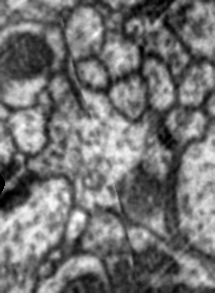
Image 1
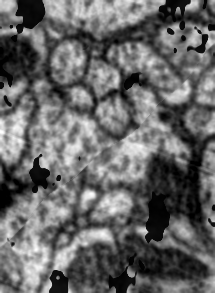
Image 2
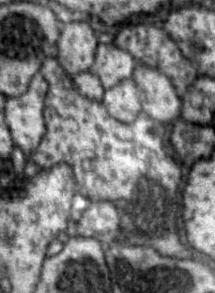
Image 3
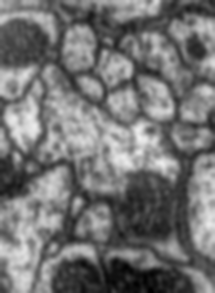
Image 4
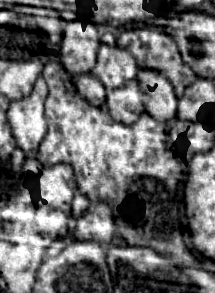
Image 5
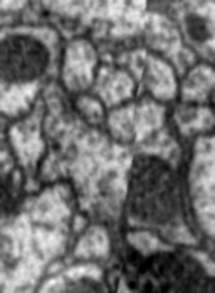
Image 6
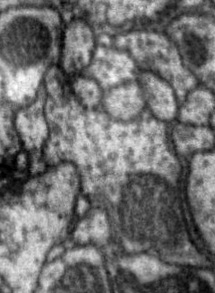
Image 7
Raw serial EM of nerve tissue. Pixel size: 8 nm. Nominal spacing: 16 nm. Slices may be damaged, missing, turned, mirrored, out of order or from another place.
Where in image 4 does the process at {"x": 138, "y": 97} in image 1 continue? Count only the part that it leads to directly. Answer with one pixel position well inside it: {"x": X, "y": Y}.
{"x": 123, "y": 105}

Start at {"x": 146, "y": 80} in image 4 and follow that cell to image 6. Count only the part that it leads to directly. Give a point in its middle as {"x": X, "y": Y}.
{"x": 161, "y": 82}

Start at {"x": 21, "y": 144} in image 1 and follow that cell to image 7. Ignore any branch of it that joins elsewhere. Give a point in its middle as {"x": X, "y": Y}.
{"x": 31, "y": 121}

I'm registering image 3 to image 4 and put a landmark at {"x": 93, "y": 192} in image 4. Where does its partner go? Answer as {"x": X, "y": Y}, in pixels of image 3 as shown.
{"x": 96, "y": 193}

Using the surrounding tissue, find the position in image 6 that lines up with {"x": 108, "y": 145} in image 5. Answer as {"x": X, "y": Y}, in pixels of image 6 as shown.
{"x": 107, "y": 164}

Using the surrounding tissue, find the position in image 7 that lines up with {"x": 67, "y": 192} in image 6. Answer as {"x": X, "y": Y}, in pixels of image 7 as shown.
{"x": 70, "y": 174}

